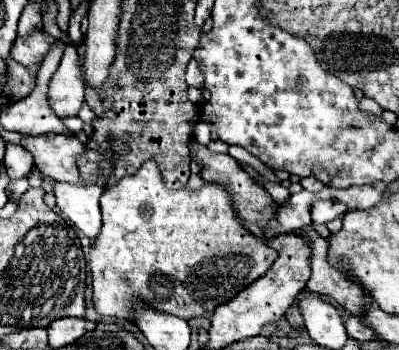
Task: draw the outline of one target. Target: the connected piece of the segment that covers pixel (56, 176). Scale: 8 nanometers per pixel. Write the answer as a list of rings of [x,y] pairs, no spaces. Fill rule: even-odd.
[[[21,135],[21,143],[25,149],[31,151],[35,167],[43,173],[43,177],[53,181],[85,185],[77,169],[77,157],[85,151],[85,145],[75,135]]]

